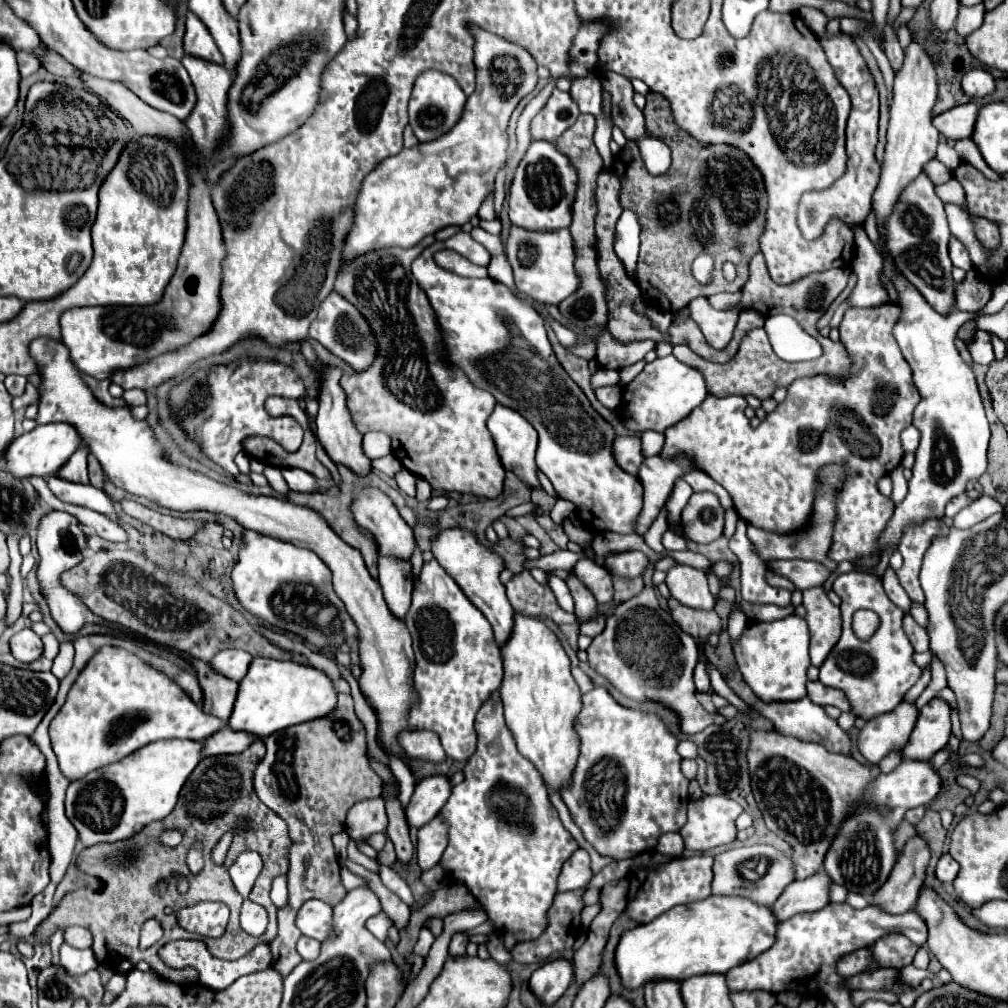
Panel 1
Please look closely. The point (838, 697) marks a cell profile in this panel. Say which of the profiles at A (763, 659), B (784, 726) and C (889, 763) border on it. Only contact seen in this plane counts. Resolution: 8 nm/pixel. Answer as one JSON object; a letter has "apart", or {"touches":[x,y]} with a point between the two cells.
{"A":{"touches":[806,688]},"B":{"touches":[814,702]},"C":"apart"}

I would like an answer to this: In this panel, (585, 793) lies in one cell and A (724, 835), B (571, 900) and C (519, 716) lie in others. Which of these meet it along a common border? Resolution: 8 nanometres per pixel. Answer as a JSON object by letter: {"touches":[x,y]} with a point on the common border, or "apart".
{"A":{"touches":[686,816]},"B":"apart","C":{"touches":[578,741]}}

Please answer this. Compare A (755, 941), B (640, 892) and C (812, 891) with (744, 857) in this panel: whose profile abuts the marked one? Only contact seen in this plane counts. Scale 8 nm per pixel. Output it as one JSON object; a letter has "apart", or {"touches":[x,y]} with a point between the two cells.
{"A":{"touches":[742,896]},"B":{"touches":[712,874]},"C":{"touches":[783,891]}}

